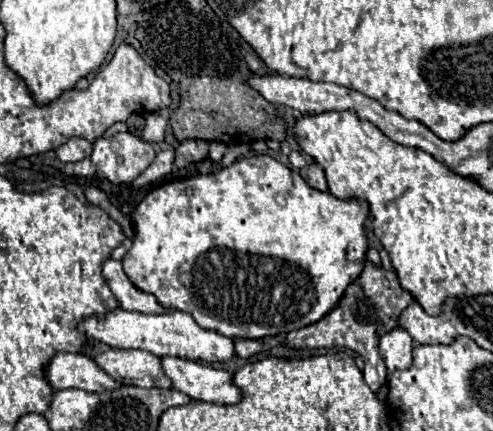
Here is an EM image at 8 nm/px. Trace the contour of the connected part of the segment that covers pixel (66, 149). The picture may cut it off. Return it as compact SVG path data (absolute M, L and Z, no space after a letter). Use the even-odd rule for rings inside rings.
M70 138L66 144L62 144L56 150L56 154L64 164L78 162L78 160L84 160L92 154L92 142L88 142L86 138Z

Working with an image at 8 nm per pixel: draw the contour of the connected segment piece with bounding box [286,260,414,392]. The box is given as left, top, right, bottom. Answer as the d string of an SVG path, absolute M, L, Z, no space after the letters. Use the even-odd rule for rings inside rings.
M366 260L364 270L360 272L360 276L352 284L348 284L342 298L338 300L336 308L332 312L328 312L322 320L310 324L306 328L298 328L298 330L288 332L286 346L294 348L294 350L334 348L334 344L338 346L338 342L342 346L342 340L344 340L344 348L350 348L364 358L366 384L376 392L388 376L388 368L378 354L378 340L386 332L390 332L398 326L398 316L412 302L414 302L414 298L410 296L410 292L400 288L394 270L384 270L382 266L374 266L370 260Z

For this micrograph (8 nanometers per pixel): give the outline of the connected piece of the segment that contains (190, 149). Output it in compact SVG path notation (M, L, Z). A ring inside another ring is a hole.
M184 140L176 148L174 166L176 168L188 168L192 164L198 164L208 156L208 142L206 140Z

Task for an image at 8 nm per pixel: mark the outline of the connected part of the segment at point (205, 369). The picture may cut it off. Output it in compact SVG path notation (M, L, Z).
M170 356L162 358L162 368L172 380L174 390L184 392L194 400L212 404L236 404L242 400L240 388L226 370Z

